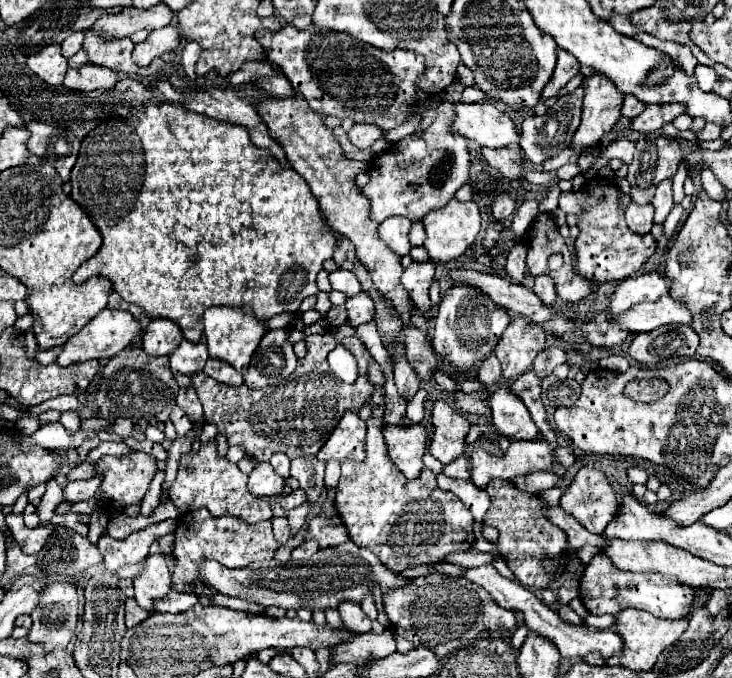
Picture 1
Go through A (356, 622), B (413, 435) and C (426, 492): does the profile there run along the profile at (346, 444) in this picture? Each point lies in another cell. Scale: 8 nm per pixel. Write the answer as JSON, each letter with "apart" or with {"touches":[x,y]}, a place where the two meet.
{"A":"apart","B":"apart","C":{"touches":[364,446]}}

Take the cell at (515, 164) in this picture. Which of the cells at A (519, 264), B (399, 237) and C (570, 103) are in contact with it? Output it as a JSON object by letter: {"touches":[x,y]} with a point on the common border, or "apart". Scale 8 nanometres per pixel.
{"A":"apart","B":"apart","C":{"touches":[522,153]}}

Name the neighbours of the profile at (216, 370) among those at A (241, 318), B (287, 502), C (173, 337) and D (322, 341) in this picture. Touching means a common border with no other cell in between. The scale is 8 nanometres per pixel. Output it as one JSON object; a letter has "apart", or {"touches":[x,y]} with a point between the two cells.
{"A":{"touches":[226,362]},"B":"apart","C":"apart","D":{"touches":[220,382]}}

